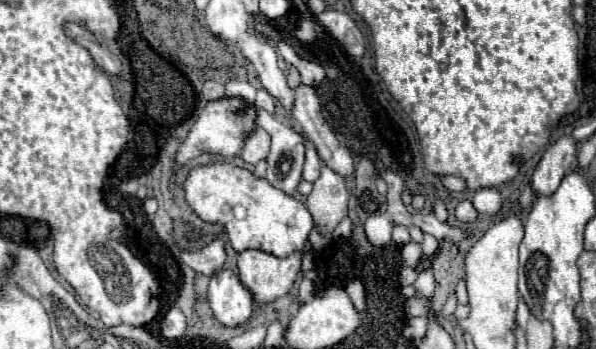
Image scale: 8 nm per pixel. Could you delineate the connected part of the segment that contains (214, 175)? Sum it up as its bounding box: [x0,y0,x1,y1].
[184,163,314,269]

